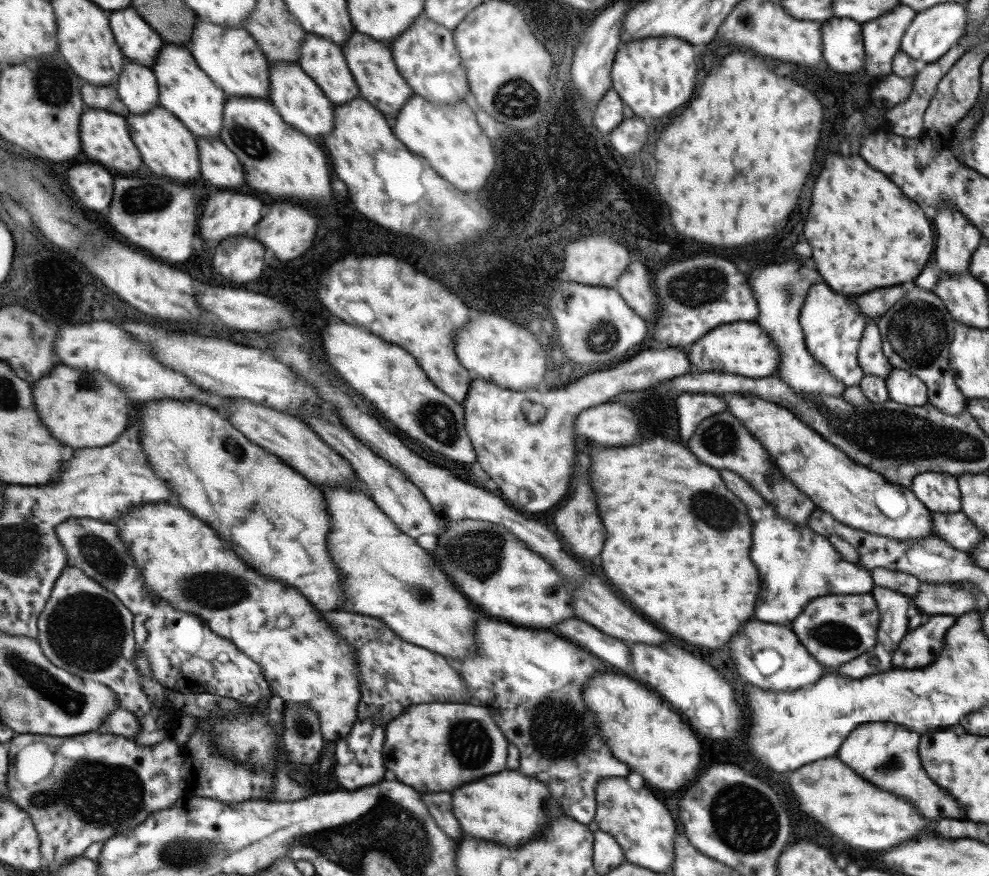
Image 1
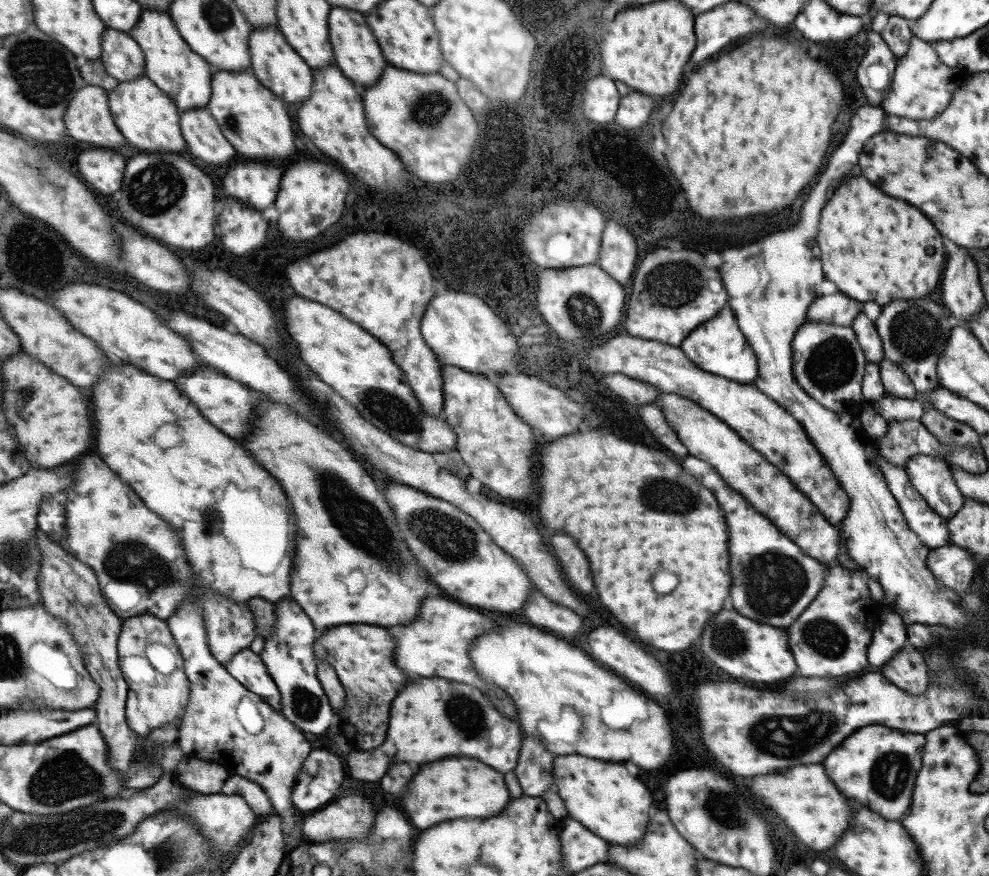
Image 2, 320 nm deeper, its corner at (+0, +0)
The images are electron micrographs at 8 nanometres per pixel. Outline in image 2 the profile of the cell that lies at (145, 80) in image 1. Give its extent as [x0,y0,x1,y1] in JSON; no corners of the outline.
[102,28,146,81]

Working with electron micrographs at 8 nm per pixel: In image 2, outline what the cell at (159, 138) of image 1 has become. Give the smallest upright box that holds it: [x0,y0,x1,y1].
[110,74,188,152]

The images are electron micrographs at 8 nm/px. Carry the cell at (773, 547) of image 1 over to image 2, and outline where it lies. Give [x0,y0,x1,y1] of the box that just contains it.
[681,456,828,628]

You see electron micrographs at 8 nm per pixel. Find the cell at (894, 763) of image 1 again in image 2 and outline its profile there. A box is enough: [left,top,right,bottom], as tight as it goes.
[823,725,924,821]

